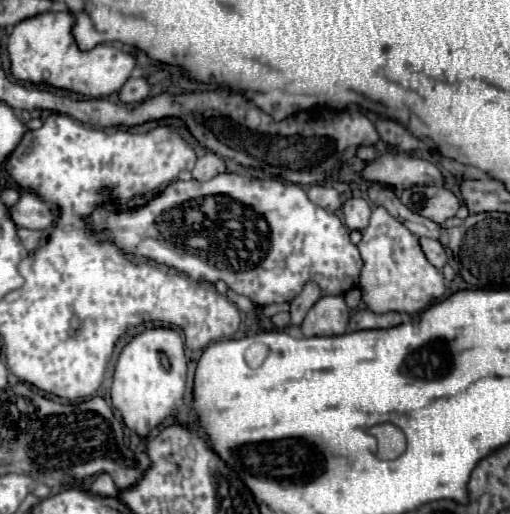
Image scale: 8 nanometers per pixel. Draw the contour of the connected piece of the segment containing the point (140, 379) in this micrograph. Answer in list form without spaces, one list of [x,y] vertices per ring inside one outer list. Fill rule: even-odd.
[[[171,327],[145,329],[139,335],[135,335],[119,353],[111,385],[113,407],[121,411],[123,421],[129,429],[145,437],[149,429],[157,427],[171,413],[175,399],[183,395],[185,375],[187,359],[181,333]],[[165,361],[169,363],[169,367],[163,367]]]

